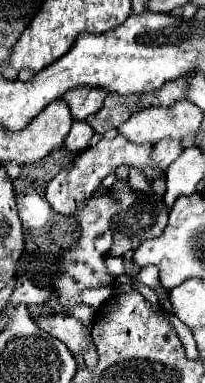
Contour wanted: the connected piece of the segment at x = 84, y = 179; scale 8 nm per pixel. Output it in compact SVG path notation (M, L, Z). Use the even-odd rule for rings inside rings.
M117 134L113 140L101 138L97 146L91 146L91 148L79 152L77 158L75 158L75 162L73 162L69 168L61 170L61 172L47 184L47 188L45 188L45 198L47 198L47 202L51 204L51 208L53 208L55 212L65 214L65 216L73 216L77 210L81 210L81 208L85 206L85 200L97 192L101 180L103 180L107 174L115 172L117 166L121 166L121 164L137 166L137 168L147 176L149 182L153 182L153 180L157 180L159 176L163 176L163 172L159 172L159 170L155 170L155 168L151 166L151 146L149 146L149 144L133 144L133 142L129 142L125 136Z

